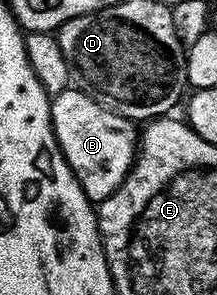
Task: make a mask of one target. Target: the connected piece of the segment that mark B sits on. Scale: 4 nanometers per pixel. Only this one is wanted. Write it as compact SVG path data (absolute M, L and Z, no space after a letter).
M73 87L52 98L50 118L60 151L87 201L100 203L108 199L118 190L120 183L124 183L130 168L134 166L140 140L135 122L100 107L100 103Z

